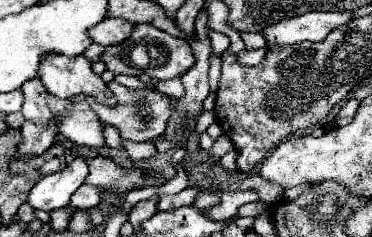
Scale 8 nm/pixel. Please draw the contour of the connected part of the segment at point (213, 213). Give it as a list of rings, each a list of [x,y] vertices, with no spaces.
[[[237,191],[237,193],[223,193],[221,195],[221,203],[209,209],[203,209],[205,217],[209,217],[211,221],[225,221],[233,215],[237,215],[237,209],[243,203],[251,203],[251,201],[259,201],[259,197],[255,195],[255,191]]]

